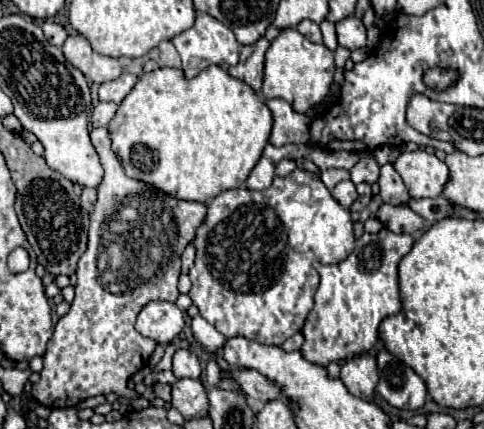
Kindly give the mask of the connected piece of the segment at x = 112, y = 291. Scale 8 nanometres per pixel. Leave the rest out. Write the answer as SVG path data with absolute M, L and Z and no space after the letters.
M94 128L90 132L90 138L100 156L104 178L98 186L98 200L94 204L94 212L90 214L88 248L78 260L76 268L76 298L70 312L56 322L52 340L48 342L48 350L44 354L44 368L40 372L40 380L32 386L32 396L48 408L76 406L80 400L110 392L118 394L120 398L134 396L134 390L128 388L128 380L132 374L136 374L148 364L148 358L156 348L154 340L136 332L136 316L148 302L176 302L180 294L180 254L194 240L196 230L204 224L208 212L206 204L178 200L146 182L126 176L120 160L110 148L110 134L106 128Z

